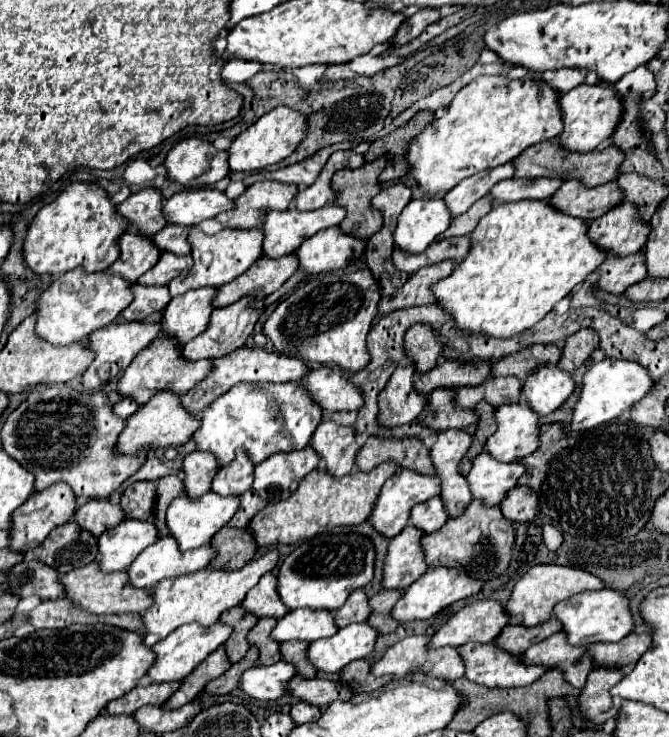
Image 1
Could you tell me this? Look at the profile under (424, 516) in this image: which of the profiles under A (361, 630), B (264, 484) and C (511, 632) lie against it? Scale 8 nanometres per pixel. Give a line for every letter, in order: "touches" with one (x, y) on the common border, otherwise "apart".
A: apart
B: apart
C: apart

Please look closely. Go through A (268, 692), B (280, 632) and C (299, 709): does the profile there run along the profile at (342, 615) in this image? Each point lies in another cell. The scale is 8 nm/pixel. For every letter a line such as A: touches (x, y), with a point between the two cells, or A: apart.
A: apart
B: touches (335, 621)
C: apart

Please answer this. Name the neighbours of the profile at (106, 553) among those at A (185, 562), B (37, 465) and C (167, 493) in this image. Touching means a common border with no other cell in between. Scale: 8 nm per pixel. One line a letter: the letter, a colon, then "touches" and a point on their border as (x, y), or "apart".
A: touches (140, 553)
B: apart
C: touches (155, 526)

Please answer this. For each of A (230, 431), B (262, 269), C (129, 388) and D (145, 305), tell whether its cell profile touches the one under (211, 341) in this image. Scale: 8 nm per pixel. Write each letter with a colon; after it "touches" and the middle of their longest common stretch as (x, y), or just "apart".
A: apart
B: touches (234, 302)
C: touches (192, 360)
D: apart

